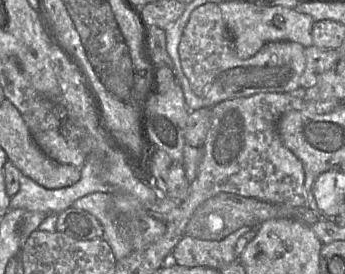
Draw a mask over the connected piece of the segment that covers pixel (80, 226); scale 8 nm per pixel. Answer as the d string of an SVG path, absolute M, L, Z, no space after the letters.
M73 206L58 213L56 230L76 240L92 240L104 235L104 228L94 215Z

